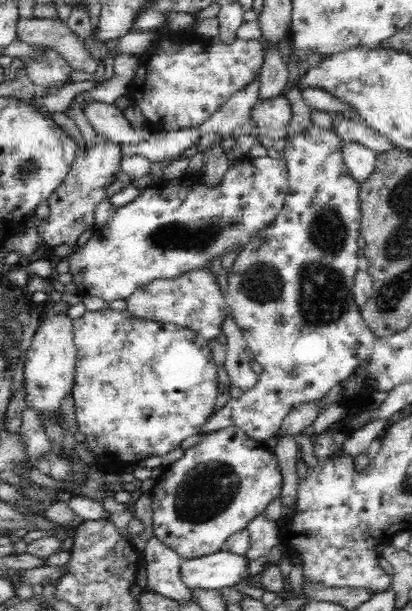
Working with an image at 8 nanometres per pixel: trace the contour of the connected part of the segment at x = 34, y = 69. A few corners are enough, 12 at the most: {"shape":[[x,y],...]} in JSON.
{"shape":[[49,48],[41,60],[22,60],[42,90],[65,84],[73,68]]}

